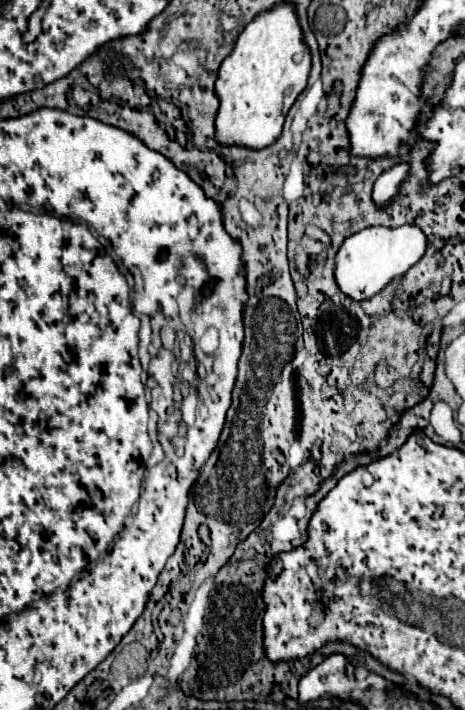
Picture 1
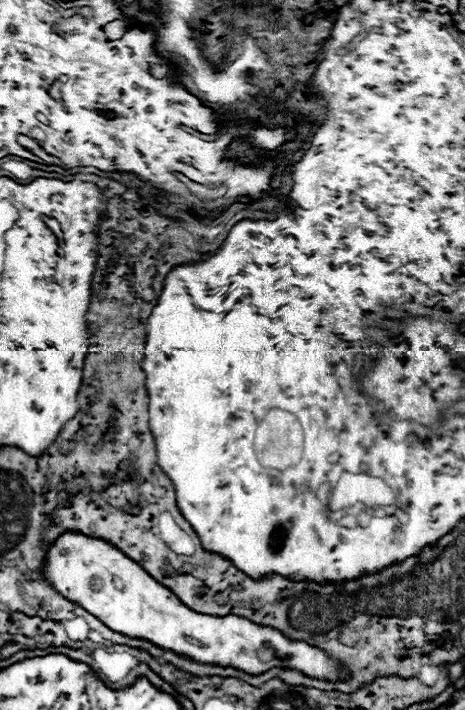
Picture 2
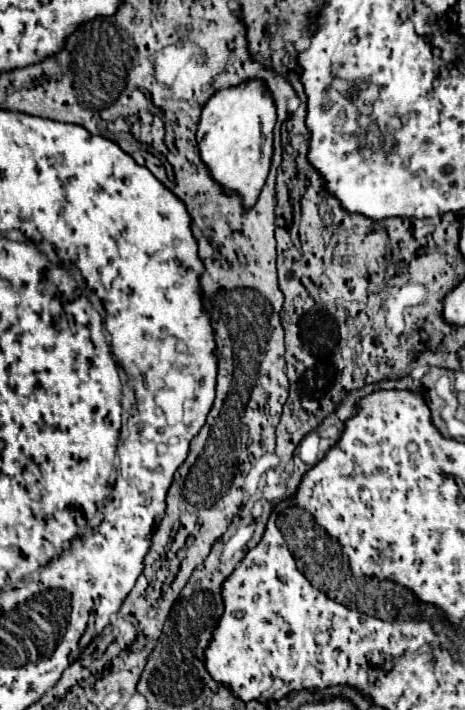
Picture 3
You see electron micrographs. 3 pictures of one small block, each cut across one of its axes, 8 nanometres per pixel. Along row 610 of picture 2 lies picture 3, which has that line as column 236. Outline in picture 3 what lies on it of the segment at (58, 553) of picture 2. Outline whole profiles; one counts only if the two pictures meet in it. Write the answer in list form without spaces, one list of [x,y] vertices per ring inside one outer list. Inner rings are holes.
[[[250,80],[246,84],[218,90],[208,104],[202,110],[200,126],[196,132],[200,158],[208,166],[212,180],[224,188],[224,192],[236,192],[240,200],[244,200],[244,208],[252,208],[256,204],[258,194],[264,186],[264,180],[270,170],[270,158],[272,158],[272,128],[276,124],[276,108],[272,102],[272,96],[266,92],[264,82]]]

